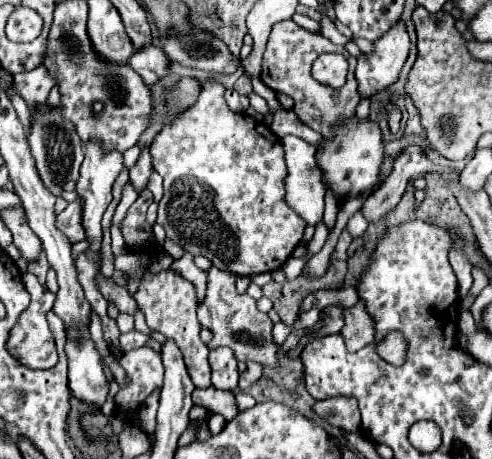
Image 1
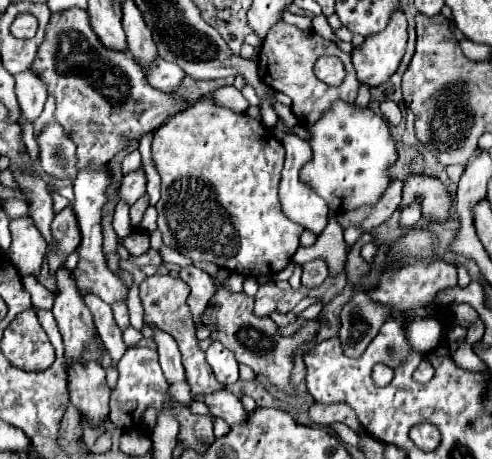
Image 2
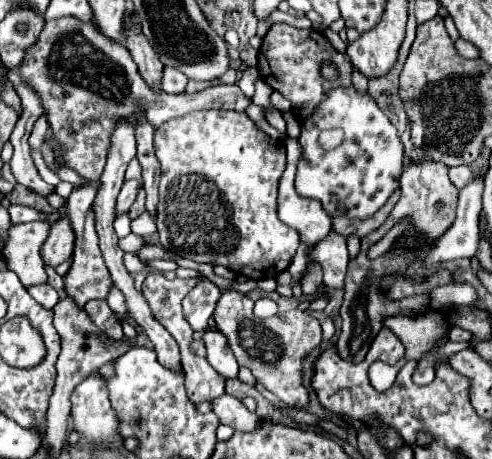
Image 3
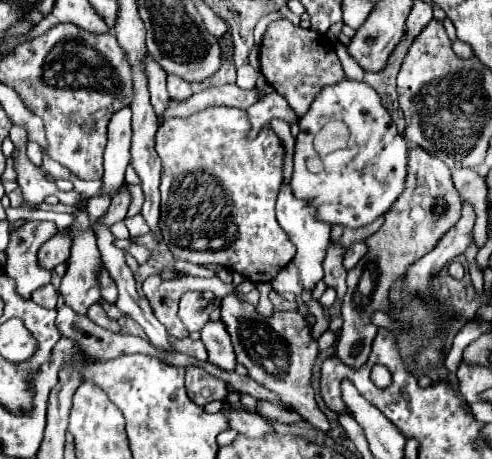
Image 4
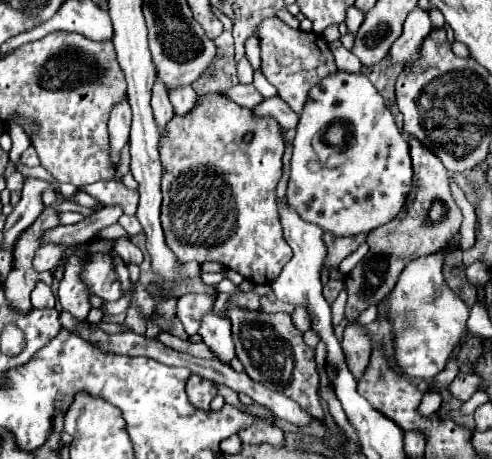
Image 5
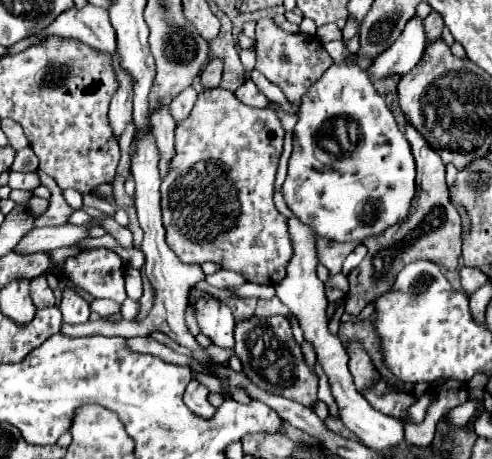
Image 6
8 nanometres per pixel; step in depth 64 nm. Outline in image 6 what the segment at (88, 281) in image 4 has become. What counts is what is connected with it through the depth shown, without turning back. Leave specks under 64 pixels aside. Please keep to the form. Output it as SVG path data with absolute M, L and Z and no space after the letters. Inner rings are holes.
M66 288L62 292L62 302L60 302L60 312L62 312L62 322L64 324L82 324L90 316L88 302L80 298L74 290Z

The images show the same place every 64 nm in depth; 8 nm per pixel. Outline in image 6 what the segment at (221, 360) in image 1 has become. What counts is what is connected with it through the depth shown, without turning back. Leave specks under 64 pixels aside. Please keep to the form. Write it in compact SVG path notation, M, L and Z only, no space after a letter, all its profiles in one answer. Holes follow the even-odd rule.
M194 292L194 294L196 296L192 296L194 300L190 300L190 304L194 308L194 316L202 334L206 334L220 348L232 348L234 324L236 324L232 310L224 302L212 298L206 292Z

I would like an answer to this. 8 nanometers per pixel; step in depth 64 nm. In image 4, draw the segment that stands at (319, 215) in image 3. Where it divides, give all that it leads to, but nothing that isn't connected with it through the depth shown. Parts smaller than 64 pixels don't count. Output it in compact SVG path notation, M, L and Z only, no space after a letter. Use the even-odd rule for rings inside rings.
M284 186L278 194L278 202L276 202L276 216L280 226L284 228L284 232L288 234L288 238L292 240L292 244L296 246L296 256L294 260L272 280L272 288L278 294L302 294L302 292L314 292L316 284L322 280L324 270L322 270L322 262L326 256L326 250L330 246L330 228L324 222L316 220L316 210L304 200L296 200L290 192L288 186Z

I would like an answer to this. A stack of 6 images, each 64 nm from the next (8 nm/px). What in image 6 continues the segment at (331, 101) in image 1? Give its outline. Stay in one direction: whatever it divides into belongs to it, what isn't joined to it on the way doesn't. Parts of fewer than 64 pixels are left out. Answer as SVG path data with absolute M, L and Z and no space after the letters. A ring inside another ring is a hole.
M272 18L258 20L256 24L256 70L262 72L270 82L280 86L294 108L300 104L300 98L306 94L306 90L330 68L332 62L334 60L328 56L328 52L322 48L316 36L282 32L272 22Z

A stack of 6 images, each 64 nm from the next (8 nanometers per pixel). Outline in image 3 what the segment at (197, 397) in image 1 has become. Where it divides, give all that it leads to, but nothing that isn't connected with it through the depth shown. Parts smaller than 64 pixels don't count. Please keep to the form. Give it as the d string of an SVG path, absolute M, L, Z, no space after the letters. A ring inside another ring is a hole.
M224 394L224 396L216 398L212 404L214 404L214 414L220 418L220 422L234 428L234 430L254 432L260 426L258 414L248 412L246 406L230 394Z

